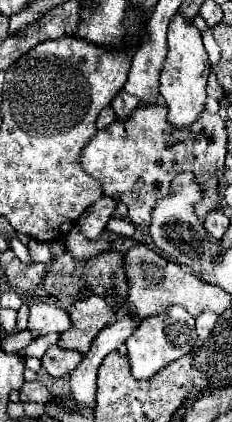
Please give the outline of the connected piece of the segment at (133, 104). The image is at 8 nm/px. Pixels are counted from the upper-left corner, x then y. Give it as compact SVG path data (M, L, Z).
M121 90L121 92L113 98L111 106L113 106L113 110L115 110L117 120L119 120L119 122L125 122L125 120L129 118L129 114L133 114L133 110L139 106L139 100L137 100L135 96L127 94L125 90Z

